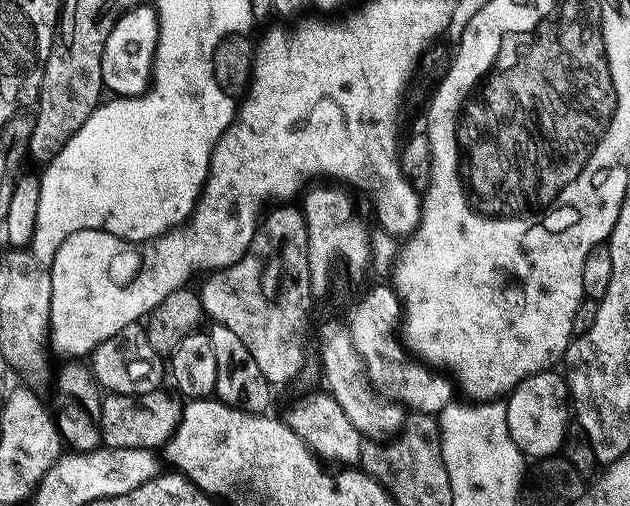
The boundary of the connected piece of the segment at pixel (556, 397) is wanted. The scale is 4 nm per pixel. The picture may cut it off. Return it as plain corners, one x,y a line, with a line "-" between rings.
556,369
540,370
538,374
529,374
515,389
507,395
507,428
511,432
511,440
520,448
529,460
540,460
553,455
564,447
565,434
571,425
571,395
569,383
564,377
557,375

